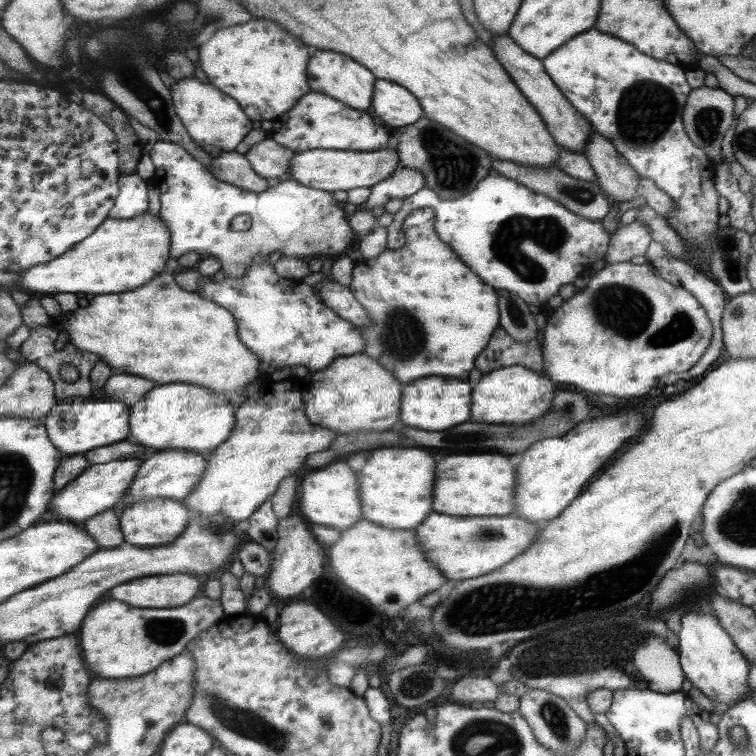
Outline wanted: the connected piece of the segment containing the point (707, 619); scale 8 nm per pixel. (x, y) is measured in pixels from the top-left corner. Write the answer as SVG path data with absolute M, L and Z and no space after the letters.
M708 610L708 614L688 612L682 616L679 650L680 665L690 692L700 690L715 703L740 702L746 693L753 692L748 686L749 660L734 645L731 635L711 611Z

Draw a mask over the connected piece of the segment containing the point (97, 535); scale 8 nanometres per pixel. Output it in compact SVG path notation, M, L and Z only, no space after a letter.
M113 509L104 510L83 522L85 530L98 542L100 549L116 548L125 542L119 515Z

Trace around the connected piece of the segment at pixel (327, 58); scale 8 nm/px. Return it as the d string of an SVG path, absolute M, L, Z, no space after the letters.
M320 50L312 56L312 62L308 62L308 74L312 74L312 90L314 92L328 94L330 98L336 98L338 102L344 102L346 106L356 106L356 110L370 108L376 78L370 70L356 64L350 56Z

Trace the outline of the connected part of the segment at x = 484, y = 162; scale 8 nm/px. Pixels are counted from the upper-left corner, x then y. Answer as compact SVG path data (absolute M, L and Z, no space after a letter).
M420 118L420 122L416 121L414 125L402 127L391 133L401 168L418 170L424 176L426 187L430 190L440 190L444 199L462 198L462 190L470 194L478 186L478 182L490 172L492 158L484 150L468 144L452 130L428 118Z

